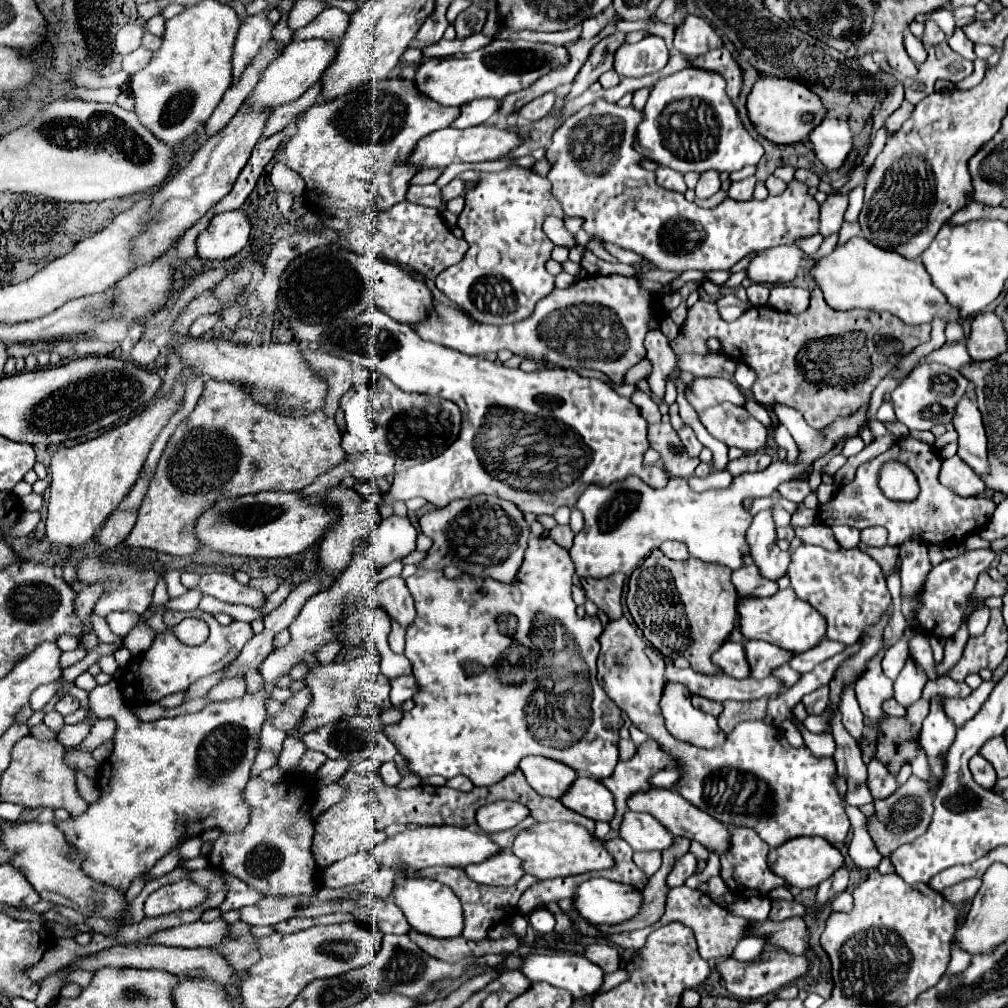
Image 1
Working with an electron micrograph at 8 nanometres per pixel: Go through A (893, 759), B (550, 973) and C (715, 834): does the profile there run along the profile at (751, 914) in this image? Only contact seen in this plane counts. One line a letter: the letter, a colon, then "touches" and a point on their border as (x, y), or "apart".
A: apart
B: apart
C: apart

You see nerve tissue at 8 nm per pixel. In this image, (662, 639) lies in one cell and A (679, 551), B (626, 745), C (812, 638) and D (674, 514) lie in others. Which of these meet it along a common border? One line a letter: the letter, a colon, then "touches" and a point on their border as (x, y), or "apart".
A: touches (670, 558)
B: apart
C: touches (736, 612)
D: touches (712, 563)

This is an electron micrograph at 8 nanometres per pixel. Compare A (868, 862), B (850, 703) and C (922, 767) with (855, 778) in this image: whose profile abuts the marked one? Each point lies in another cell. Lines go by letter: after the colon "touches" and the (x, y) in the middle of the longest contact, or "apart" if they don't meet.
A: touches (851, 805)
B: touches (846, 728)
C: apart

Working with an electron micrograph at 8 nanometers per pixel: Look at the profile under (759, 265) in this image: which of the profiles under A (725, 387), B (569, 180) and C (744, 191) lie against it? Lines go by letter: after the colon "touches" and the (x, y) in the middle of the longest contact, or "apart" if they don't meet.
A: apart
B: touches (777, 246)
C: apart

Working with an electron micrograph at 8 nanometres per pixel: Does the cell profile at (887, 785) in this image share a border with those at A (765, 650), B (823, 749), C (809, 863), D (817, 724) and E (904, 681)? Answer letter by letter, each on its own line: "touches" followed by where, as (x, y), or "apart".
A: apart
B: apart
C: apart
D: apart
E: apart

